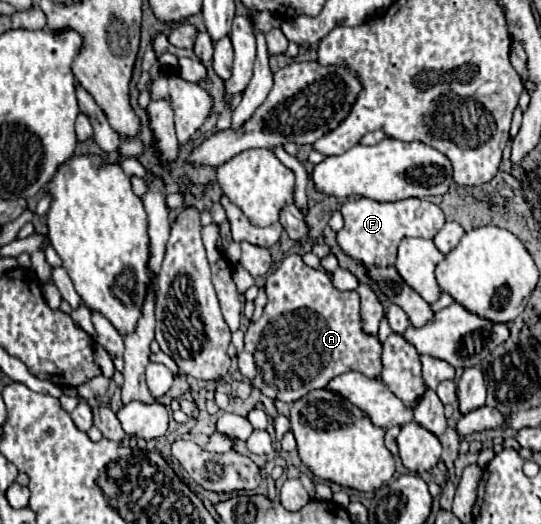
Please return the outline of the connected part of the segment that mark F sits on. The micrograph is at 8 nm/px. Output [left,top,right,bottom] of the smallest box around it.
[337,198,445,266]

